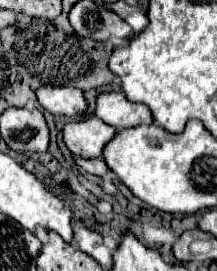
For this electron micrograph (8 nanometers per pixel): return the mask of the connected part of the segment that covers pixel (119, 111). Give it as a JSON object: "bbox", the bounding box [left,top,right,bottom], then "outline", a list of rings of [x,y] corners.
{"bbox":[96,93,152,129],"outline":[[[100,93],[96,101],[96,115],[118,129],[130,129],[138,125],[152,125],[152,113],[146,105],[132,103],[124,93]]]}

